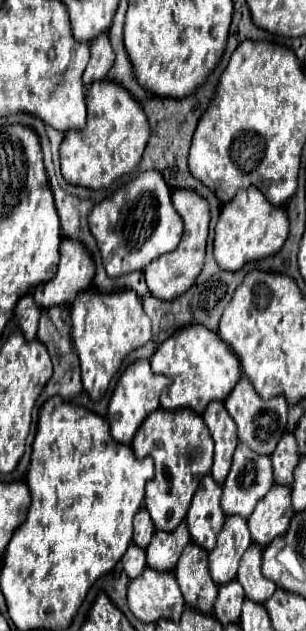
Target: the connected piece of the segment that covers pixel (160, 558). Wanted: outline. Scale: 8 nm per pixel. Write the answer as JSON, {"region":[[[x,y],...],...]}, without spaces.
{"region":[[[184,521],[174,531],[154,531],[152,541],[146,547],[148,567],[158,571],[174,571],[176,561],[188,543],[190,535]]]}

